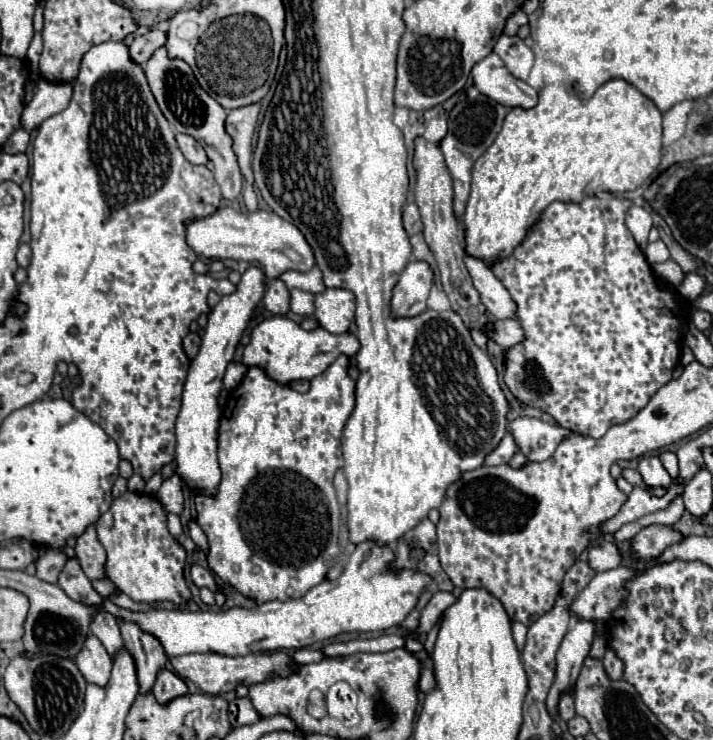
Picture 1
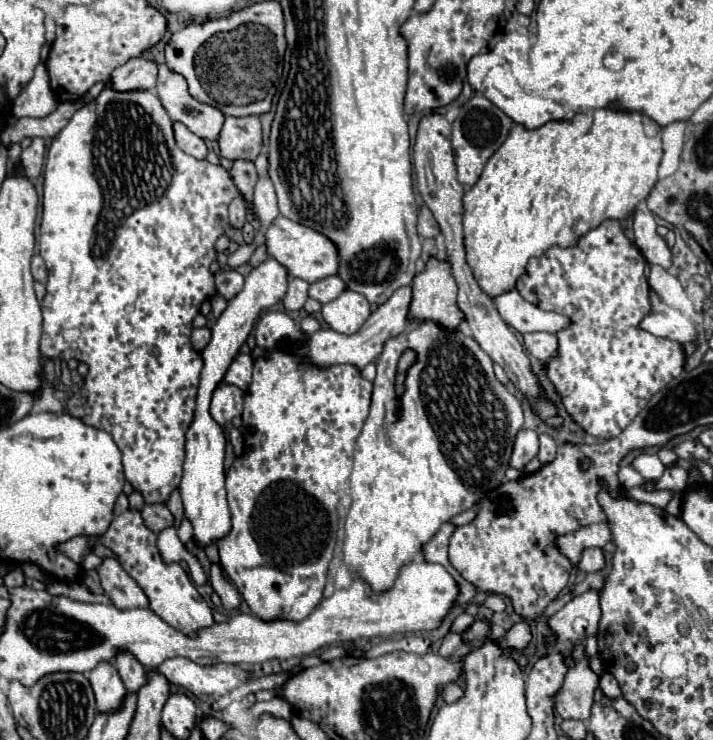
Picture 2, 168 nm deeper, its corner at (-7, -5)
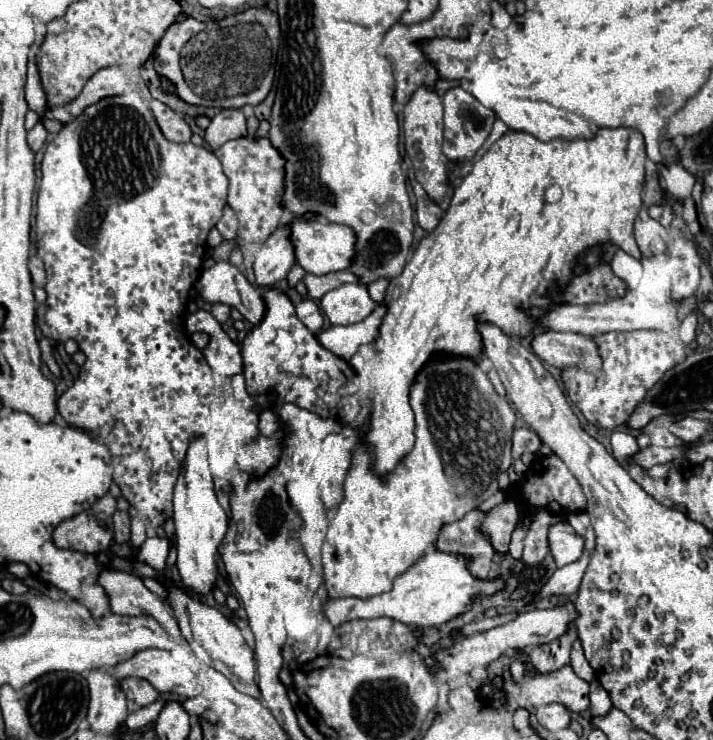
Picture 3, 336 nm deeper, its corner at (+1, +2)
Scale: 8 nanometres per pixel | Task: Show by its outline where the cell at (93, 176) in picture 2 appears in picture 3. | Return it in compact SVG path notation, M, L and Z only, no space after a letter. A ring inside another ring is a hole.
M138 93L118 95L118 97L106 97L104 101L98 101L96 105L90 105L76 121L64 125L64 129L48 143L44 161L42 161L42 179L36 199L36 253L46 265L46 293L48 299L36 307L38 325L42 329L42 335L52 341L68 341L76 339L80 349L86 353L86 363L82 365L76 383L57 399L57 411L62 419L84 433L88 433L94 441L104 443L112 453L112 465L114 465L114 483L120 487L122 497L130 503L130 507L136 509L136 513L148 521L150 527L160 527L164 521L172 519L172 493L176 479L180 475L190 439L198 435L206 435L210 425L210 401L214 397L214 379L212 369L208 369L208 363L204 361L204 355L200 349L188 341L184 331L184 319L186 319L186 301L190 295L190 289L194 287L196 279L202 273L202 261L206 253L206 237L208 231L216 225L216 221L222 217L222 209L226 205L228 195L228 177L222 171L222 163L218 157L206 149L196 147L194 143L172 143L168 141L160 127L156 125L156 119L148 107L140 99Z

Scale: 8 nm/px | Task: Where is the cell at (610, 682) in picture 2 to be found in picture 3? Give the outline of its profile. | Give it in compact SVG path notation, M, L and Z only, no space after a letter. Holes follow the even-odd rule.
M594 679L590 683L590 713L592 717L602 717L612 709L612 701L604 689L600 689L600 683Z

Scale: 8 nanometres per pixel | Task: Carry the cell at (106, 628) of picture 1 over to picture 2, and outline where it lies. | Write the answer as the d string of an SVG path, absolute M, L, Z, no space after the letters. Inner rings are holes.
M118 650L112 664L116 666L120 678L124 680L124 686L130 692L136 692L146 682L146 678L144 678L144 666L136 660L134 654L130 654L126 650Z

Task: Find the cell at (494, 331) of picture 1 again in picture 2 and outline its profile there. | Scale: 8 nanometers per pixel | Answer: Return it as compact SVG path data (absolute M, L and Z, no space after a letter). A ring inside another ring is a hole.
M548 332L524 334L524 348L528 350L528 354L546 362L550 356L556 354L556 336Z

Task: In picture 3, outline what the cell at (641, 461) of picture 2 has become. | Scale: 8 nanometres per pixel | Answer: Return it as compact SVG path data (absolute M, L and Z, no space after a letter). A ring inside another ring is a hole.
M614 431L610 437L610 443L612 443L612 455L622 463L626 463L626 459L640 449L634 435L622 433L622 431Z

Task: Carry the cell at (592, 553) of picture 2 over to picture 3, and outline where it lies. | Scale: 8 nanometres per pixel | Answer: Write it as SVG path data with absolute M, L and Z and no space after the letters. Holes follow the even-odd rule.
M558 523L552 525L548 531L548 543L550 543L550 553L556 561L556 567L564 567L572 561L576 561L582 555L584 549L584 539L572 531L570 523Z

